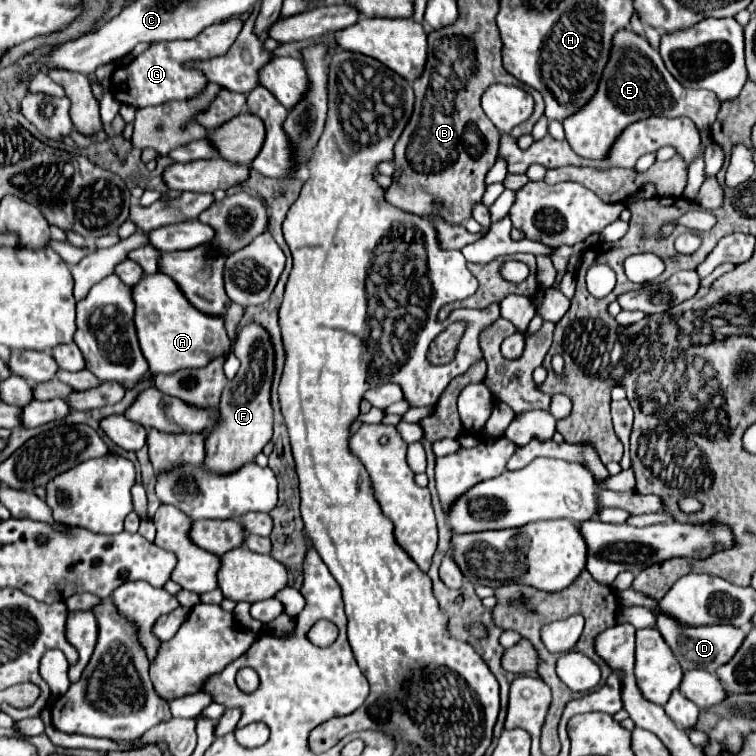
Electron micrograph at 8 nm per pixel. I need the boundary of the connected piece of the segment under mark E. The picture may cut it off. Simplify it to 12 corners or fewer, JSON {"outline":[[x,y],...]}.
{"outline":[[621,28],[583,108],[565,118],[601,160],[631,122],[687,116],[709,130],[721,102],[681,88],[645,36]]}

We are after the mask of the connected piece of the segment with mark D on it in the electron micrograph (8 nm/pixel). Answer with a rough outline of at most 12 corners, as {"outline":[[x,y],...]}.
{"outline":[[667,616],[657,630],[685,672],[715,672],[737,654],[741,628],[681,628]]}

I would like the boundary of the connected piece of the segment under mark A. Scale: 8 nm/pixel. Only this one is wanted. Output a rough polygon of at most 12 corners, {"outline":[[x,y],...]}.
{"outline":[[145,274],[131,288],[153,374],[203,368],[231,344],[177,284]]}

